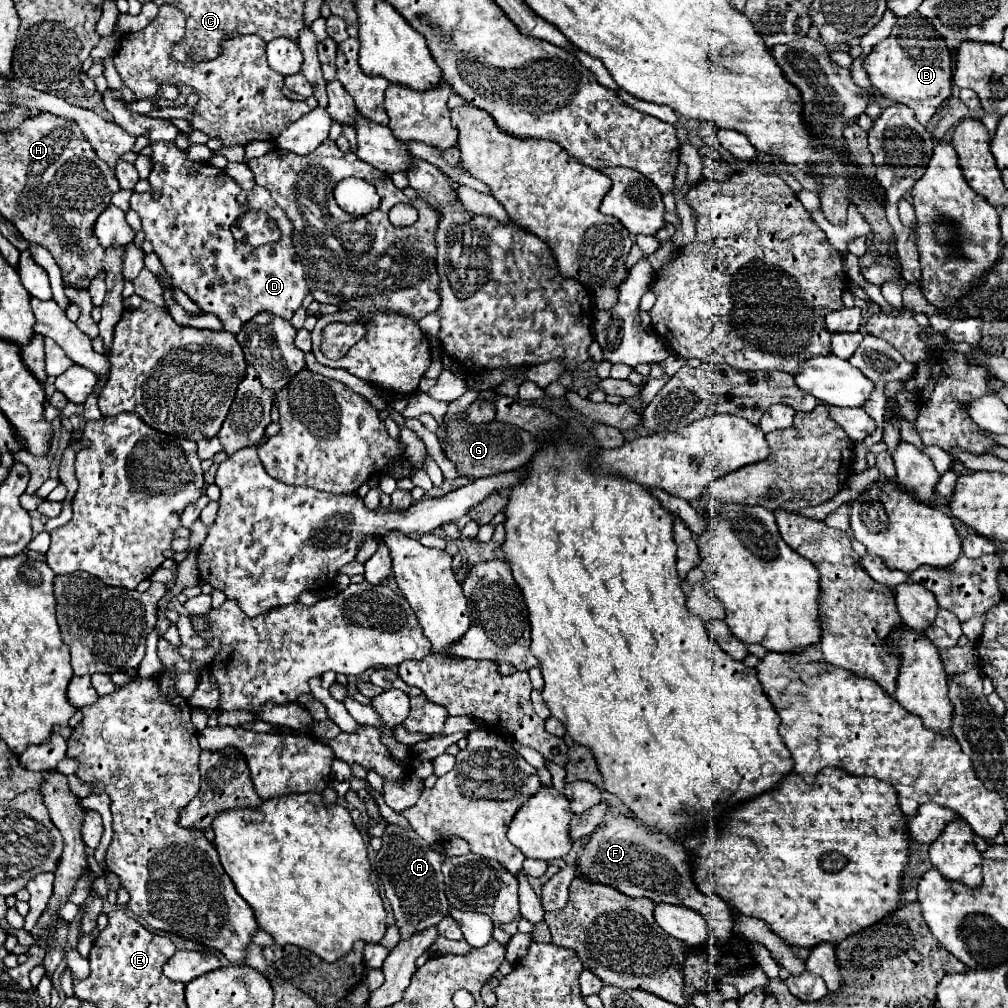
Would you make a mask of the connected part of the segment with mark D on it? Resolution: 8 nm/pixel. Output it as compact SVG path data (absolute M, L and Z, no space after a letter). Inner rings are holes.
M156 142L152 150L152 172L148 176L152 190L132 194L130 208L138 212L146 240L154 246L174 286L186 292L204 314L216 316L224 324L224 330L232 334L240 332L260 312L290 320L310 290L304 266L292 246L292 222L272 200L270 192L254 186L242 194L240 186L224 170L208 162L190 162L186 152L178 150L174 142ZM154 192L158 192L158 198ZM248 210L262 210L272 216L278 222L282 238L276 244L260 248L234 240L230 224Z

